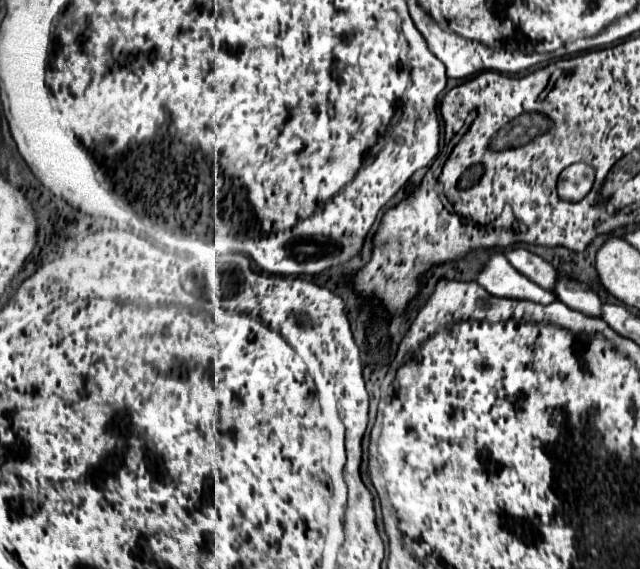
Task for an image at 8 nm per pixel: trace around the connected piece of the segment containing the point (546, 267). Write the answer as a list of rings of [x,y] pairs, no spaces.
[[[506,248],[504,250],[506,260],[524,276],[528,276],[532,282],[540,284],[546,290],[554,288],[554,280],[556,280],[556,270],[552,268],[550,262],[546,262],[544,258],[524,250],[524,248]]]

